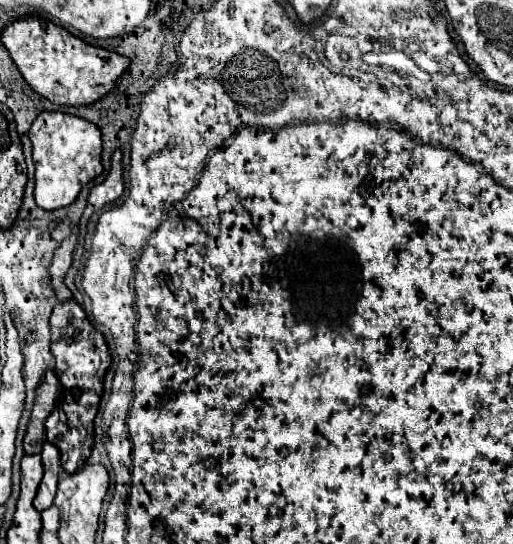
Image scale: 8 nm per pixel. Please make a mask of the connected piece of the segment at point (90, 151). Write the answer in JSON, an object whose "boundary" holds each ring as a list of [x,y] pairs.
{"boundary":[[[41,112],[31,124],[29,138],[35,160],[35,202],[45,210],[69,206],[81,188],[103,172],[101,130],[93,122],[63,112]]]}

